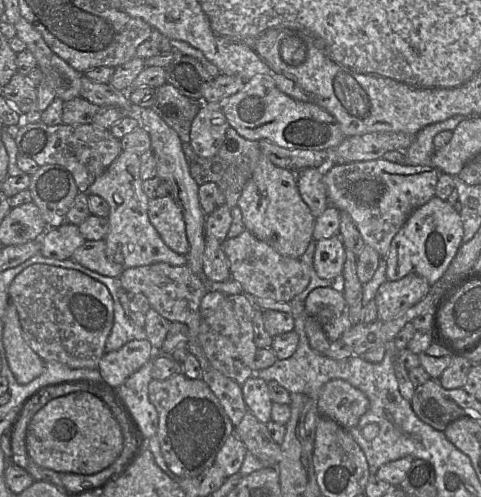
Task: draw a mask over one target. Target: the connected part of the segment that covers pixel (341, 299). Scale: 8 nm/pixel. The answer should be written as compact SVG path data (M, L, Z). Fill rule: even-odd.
M318 287L305 300L307 315L316 318L330 342L338 340L353 325L343 292L332 287Z

